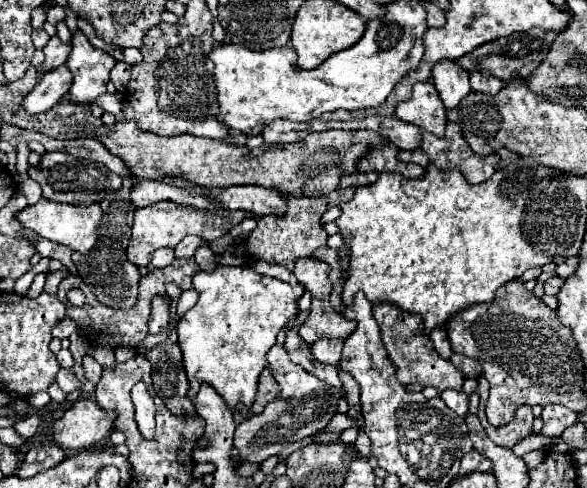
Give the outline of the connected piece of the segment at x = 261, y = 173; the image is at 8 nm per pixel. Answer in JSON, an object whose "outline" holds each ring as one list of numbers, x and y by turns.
{"outline":[[117,121,115,127,105,127,101,125,99,131,95,131,95,139,107,147,111,155,117,155,123,159,123,163,133,171,135,177,139,179,163,179,167,177,179,177,191,185,199,187,231,187,231,185,261,185,269,189,277,189,283,195,295,195,295,197,311,197,311,195,323,195,331,193,337,189,341,175,357,171,357,159,371,147,387,143,379,133,375,131,319,131,319,133,309,133,305,139,287,143,287,145,261,145,259,149,249,149,249,147,239,147,231,145,225,141,215,141,207,137,195,137,195,135,177,135,177,137,159,137,151,135,147,131,141,131,137,123,131,121]]}

